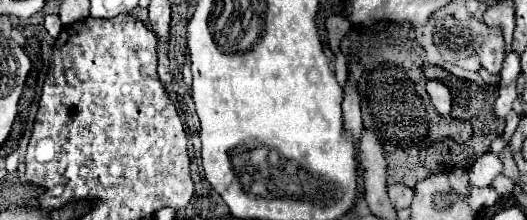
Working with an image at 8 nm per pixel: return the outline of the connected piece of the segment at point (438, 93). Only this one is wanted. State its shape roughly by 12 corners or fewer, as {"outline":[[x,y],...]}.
{"outline":[[428,81],[426,93],[430,95],[436,111],[446,117],[450,113],[448,87],[440,81]]}

